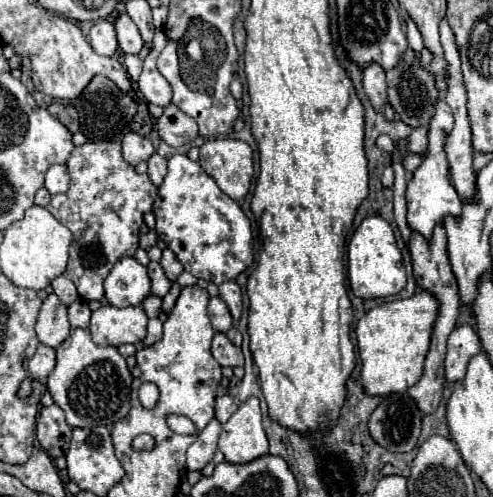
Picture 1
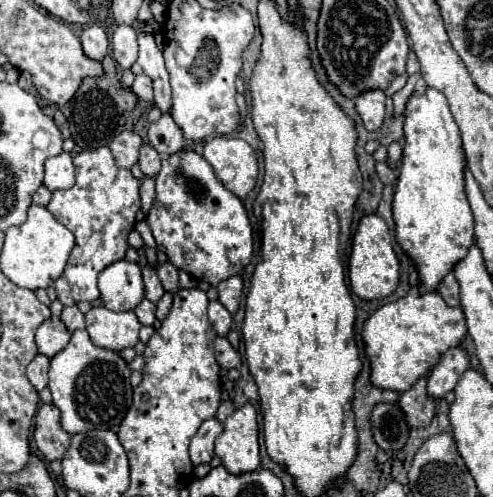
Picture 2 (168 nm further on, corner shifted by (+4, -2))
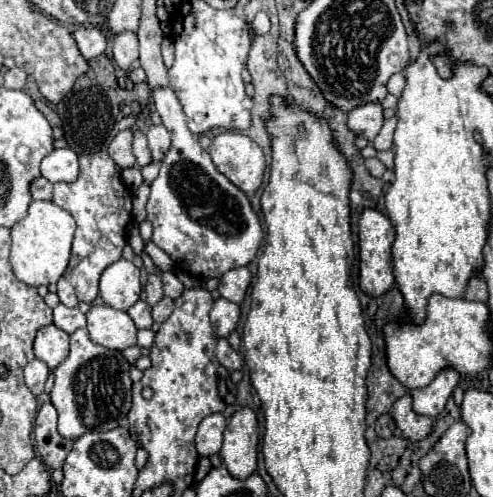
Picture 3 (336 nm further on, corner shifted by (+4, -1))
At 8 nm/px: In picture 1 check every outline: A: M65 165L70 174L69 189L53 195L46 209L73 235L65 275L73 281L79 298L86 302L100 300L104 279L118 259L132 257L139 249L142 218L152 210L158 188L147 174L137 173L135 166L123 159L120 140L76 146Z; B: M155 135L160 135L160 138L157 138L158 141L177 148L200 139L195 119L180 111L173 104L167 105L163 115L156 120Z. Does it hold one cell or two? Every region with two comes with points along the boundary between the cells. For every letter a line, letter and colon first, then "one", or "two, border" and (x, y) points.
A: one
B: one

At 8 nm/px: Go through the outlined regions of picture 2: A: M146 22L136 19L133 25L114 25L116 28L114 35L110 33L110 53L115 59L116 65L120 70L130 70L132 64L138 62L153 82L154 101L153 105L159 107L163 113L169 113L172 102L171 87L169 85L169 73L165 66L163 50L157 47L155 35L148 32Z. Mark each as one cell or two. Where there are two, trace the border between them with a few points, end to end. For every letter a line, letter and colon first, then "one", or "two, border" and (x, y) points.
A: two, border (130, 26), (136, 35), (138, 46), (137, 61)

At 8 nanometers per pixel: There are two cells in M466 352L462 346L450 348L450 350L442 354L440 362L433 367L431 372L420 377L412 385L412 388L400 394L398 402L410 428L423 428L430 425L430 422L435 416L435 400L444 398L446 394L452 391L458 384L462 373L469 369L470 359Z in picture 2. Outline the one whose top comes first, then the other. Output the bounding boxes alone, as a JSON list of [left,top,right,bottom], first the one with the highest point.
[[427,346,470,400],[398,375,435,428]]

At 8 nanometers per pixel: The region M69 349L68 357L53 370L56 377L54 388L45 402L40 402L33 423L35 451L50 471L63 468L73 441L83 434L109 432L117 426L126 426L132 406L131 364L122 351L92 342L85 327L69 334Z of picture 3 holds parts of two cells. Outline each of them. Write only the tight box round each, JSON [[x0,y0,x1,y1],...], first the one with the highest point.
[[47,327,133,441],[33,401,73,471]]

